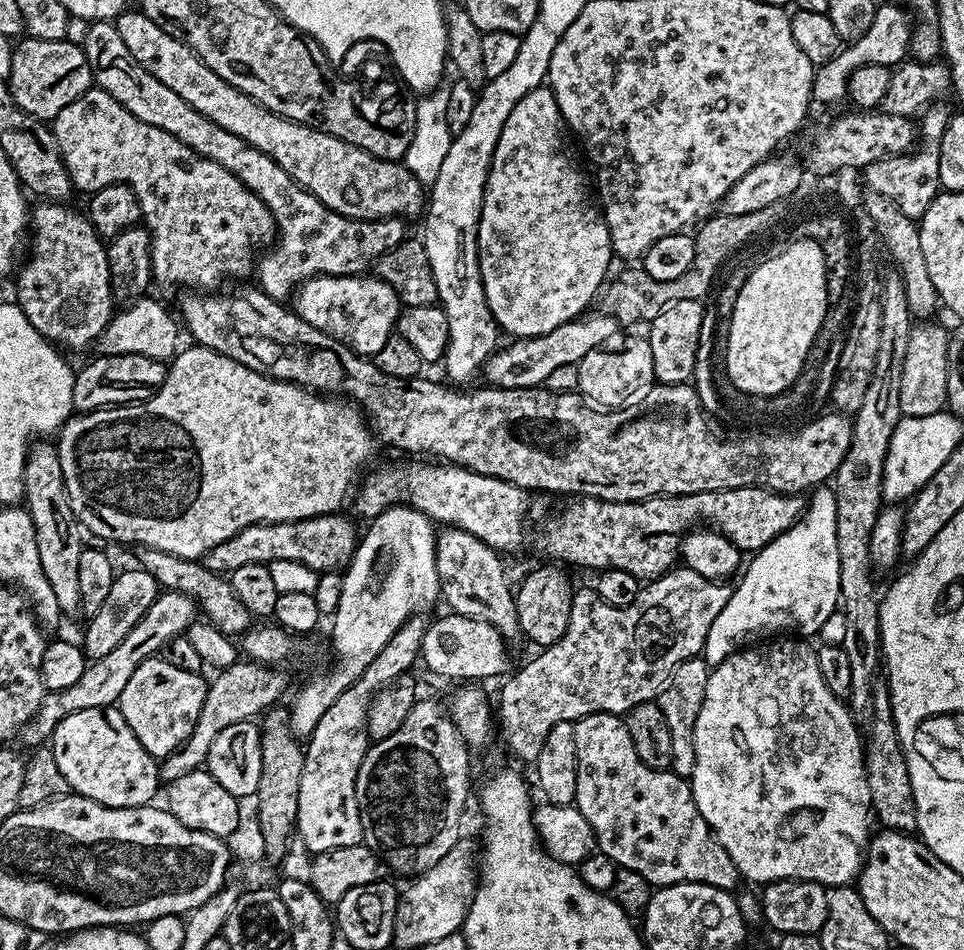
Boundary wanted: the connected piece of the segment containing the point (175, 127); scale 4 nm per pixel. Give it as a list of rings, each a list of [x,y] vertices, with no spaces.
[[[106,20],[89,23],[82,47],[92,67],[95,87],[106,90],[106,94],[110,94],[110,98],[114,98],[123,108],[130,110],[130,114],[134,114],[134,118],[138,118],[150,126],[158,126],[158,130],[166,130],[166,134],[174,134],[186,146],[193,148],[199,156],[210,158],[214,162],[218,162],[218,166],[230,170],[250,191],[258,194],[258,198],[268,207],[270,214],[276,220],[277,237],[274,246],[265,251],[269,252],[261,260],[259,257],[254,272],[255,275],[260,275],[258,287],[270,298],[281,302],[287,301],[310,274],[354,276],[367,273],[375,265],[378,257],[386,254],[386,250],[398,246],[398,242],[402,242],[406,238],[405,221],[401,217],[385,216],[382,220],[355,220],[330,210],[321,200],[314,198],[312,194],[293,182],[290,174],[286,174],[286,170],[282,170],[282,166],[278,166],[278,162],[274,162],[274,158],[262,154],[262,150],[250,146],[242,138],[230,134],[230,130],[222,130],[222,126],[218,126],[210,118],[195,112],[185,100],[178,98],[178,94],[174,90],[170,90],[170,86],[162,86],[162,82],[158,82],[158,78],[154,78],[154,74],[150,74],[146,70],[142,70],[142,66],[138,66],[138,62],[132,57],[130,50],[126,50],[126,42],[122,42],[122,34],[118,34],[115,23]]]

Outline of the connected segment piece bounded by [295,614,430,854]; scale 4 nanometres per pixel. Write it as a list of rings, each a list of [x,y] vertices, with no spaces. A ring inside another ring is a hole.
[[[424,614],[411,616],[396,631],[394,638],[390,638],[390,642],[386,642],[386,646],[382,646],[382,650],[378,650],[374,662],[370,662],[370,666],[366,666],[360,679],[354,681],[345,692],[338,696],[334,706],[330,706],[330,710],[326,710],[326,714],[322,714],[318,726],[314,726],[312,735],[307,737],[304,748],[302,782],[298,782],[298,810],[296,811],[295,831],[298,833],[299,843],[303,844],[309,853],[338,850],[338,846],[354,846],[363,841],[364,831],[360,821],[360,803],[356,793],[356,779],[358,778],[358,766],[362,766],[362,758],[370,747],[372,695],[379,688],[383,689],[389,680],[400,679],[411,669],[408,667],[412,663],[417,663],[420,643],[426,634],[429,623],[429,617],[424,617]]]

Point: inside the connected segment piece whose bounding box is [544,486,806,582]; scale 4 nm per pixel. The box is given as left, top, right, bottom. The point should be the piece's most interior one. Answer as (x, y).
(644, 537)

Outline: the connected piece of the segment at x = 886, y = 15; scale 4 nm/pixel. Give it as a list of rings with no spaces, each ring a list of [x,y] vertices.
[[[881,3],[874,14],[874,22],[871,23],[865,34],[847,46],[841,47],[840,53],[834,58],[830,58],[830,62],[819,65],[815,69],[812,78],[812,98],[817,105],[819,103],[836,104],[840,99],[843,101],[848,94],[850,74],[854,70],[858,70],[858,66],[877,64],[892,68],[905,63],[906,57],[909,55],[908,47],[914,20],[907,8],[899,3],[896,4]]]

